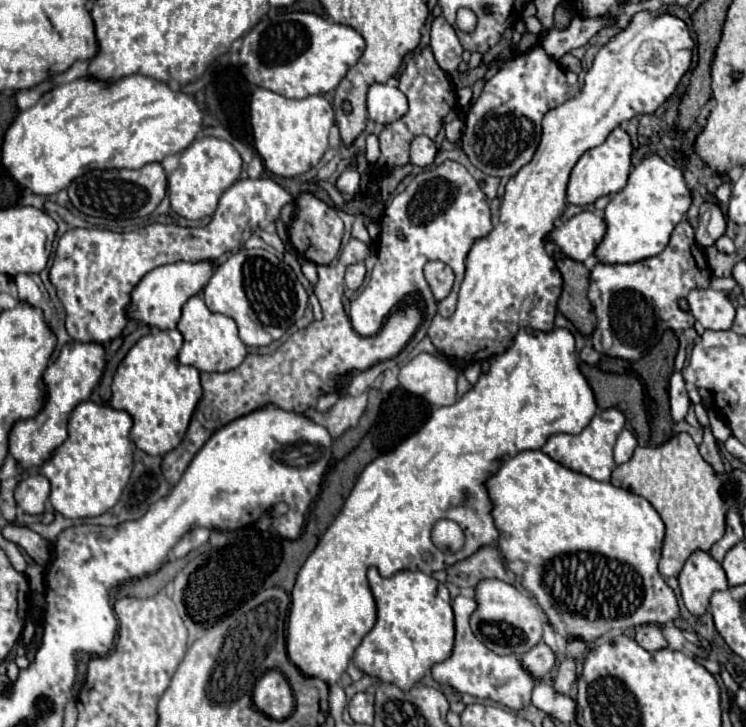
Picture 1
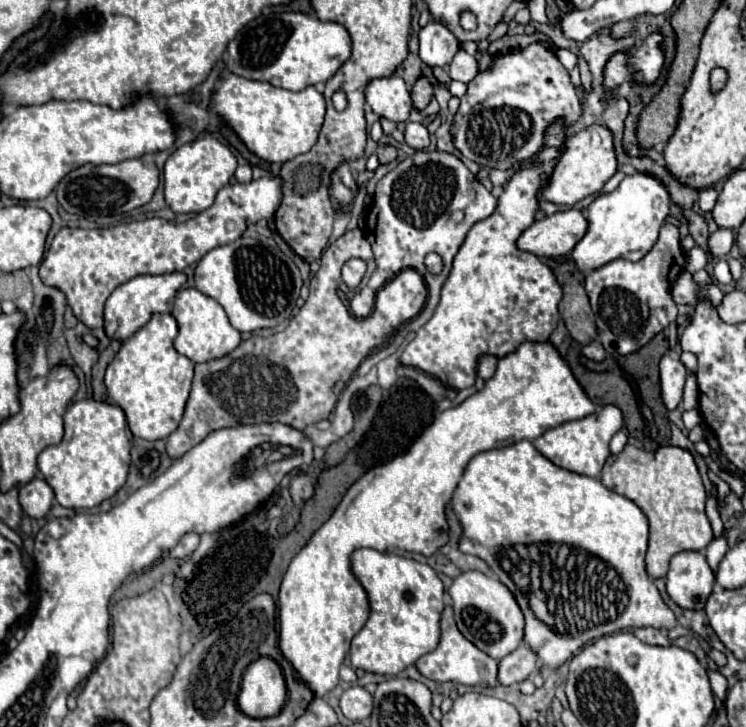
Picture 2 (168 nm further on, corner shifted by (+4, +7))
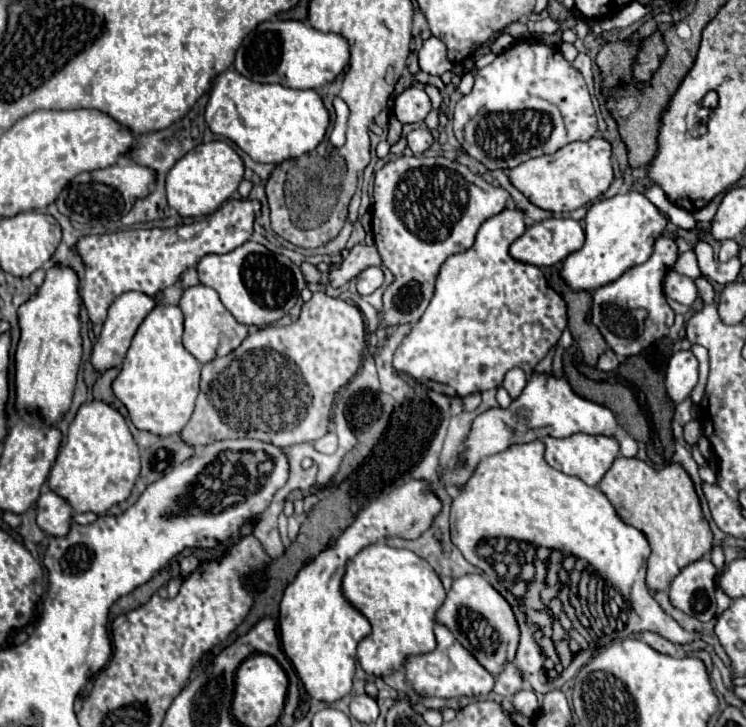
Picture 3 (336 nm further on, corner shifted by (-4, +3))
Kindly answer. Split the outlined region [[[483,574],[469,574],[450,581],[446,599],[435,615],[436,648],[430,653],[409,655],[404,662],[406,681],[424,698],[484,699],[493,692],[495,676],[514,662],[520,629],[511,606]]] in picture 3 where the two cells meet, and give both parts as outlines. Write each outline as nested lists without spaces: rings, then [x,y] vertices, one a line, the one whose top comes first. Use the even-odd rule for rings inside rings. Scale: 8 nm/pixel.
[[[469,574],[458,577],[450,581],[452,589],[446,589],[446,599],[435,615],[435,622],[445,625],[454,638],[488,673],[497,676],[503,671],[507,664],[514,662],[518,642],[520,639],[520,629],[516,621],[511,606],[502,595],[493,587],[493,585],[482,577],[483,574]]]
[[[441,623],[434,626],[436,648],[430,653],[409,655],[404,662],[406,681],[412,685],[416,695],[424,698],[441,697],[446,702],[452,697],[472,697],[468,700],[484,699],[493,692],[495,676],[492,676],[456,639],[454,634]]]

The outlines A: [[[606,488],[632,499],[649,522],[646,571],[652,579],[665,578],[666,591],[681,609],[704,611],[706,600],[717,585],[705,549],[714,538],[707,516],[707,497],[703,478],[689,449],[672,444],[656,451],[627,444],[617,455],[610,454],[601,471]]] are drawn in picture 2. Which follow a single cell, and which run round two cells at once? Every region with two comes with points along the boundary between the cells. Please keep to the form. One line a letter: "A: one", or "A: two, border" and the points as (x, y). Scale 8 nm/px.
A: two, border (704, 552), (689, 549), (677, 552), (669, 560), (665, 577)

